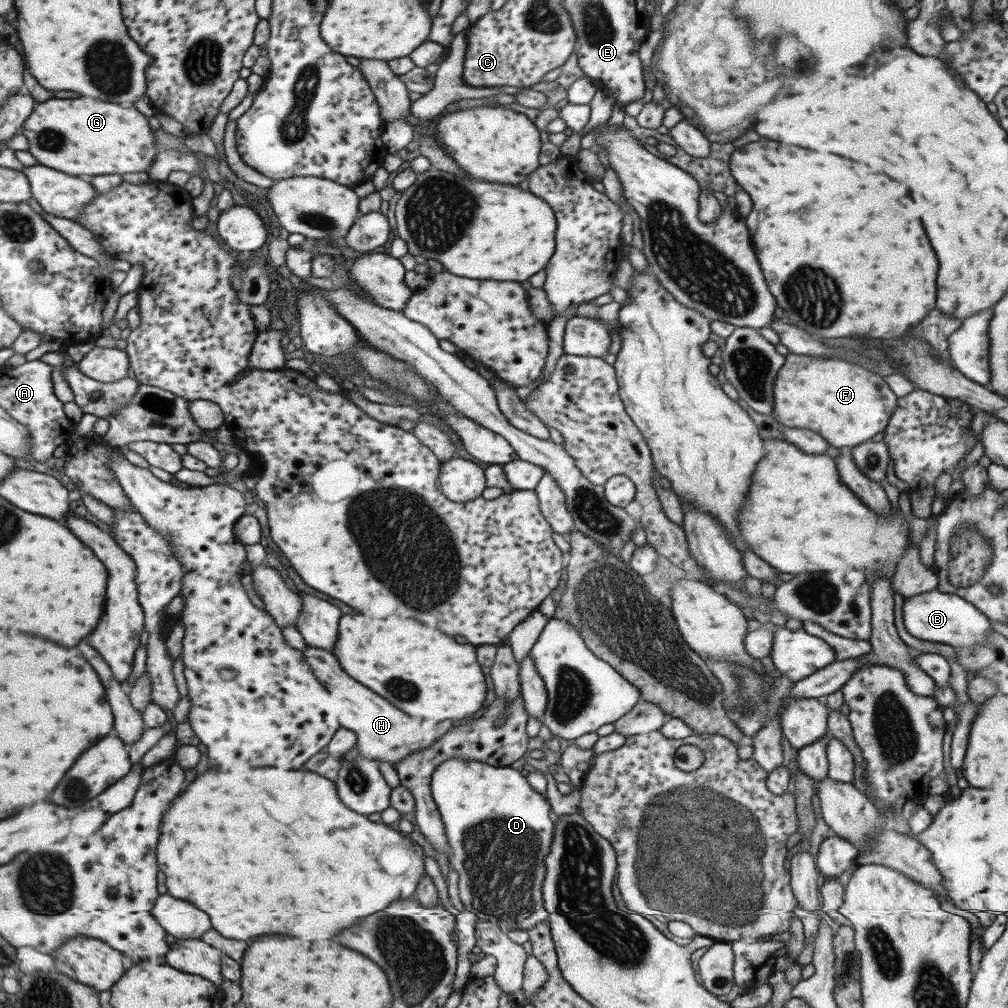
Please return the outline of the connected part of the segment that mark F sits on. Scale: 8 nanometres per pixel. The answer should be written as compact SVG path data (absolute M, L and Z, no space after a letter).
M787 353L772 386L771 416L788 428L807 428L834 448L850 448L870 441L888 424L897 399L875 374L843 360Z

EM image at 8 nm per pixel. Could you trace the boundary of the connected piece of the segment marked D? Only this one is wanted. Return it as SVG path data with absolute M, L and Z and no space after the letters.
M449 758L445 762L439 762L435 766L430 776L430 788L429 793L432 796L435 805L437 805L437 811L441 815L441 821L443 821L443 827L445 827L445 837L448 841L448 850L451 851L451 856L448 858L449 869L455 869L458 875L458 896L463 910L471 912L476 919L483 919L489 921L495 921L503 932L508 930L529 930L531 927L535 927L538 923L546 921L548 913L544 910L543 899L541 899L543 880L546 876L546 869L544 859L550 852L550 847L553 841L553 820L549 818L549 812L551 812L547 799L543 798L541 793L537 793L527 783L526 776L521 775L518 770L511 767L496 767L489 766L487 764L481 764L477 760L459 760L459 758Z

